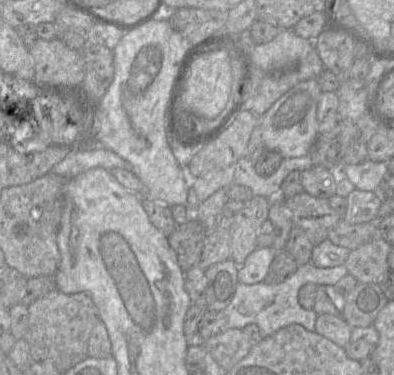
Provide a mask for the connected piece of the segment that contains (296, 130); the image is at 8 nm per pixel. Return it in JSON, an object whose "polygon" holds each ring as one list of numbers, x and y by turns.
{"polygon":[[318,78,302,81,282,95,261,118,261,134,268,150,278,151,283,158,309,154,317,131,317,107,322,93]]}

